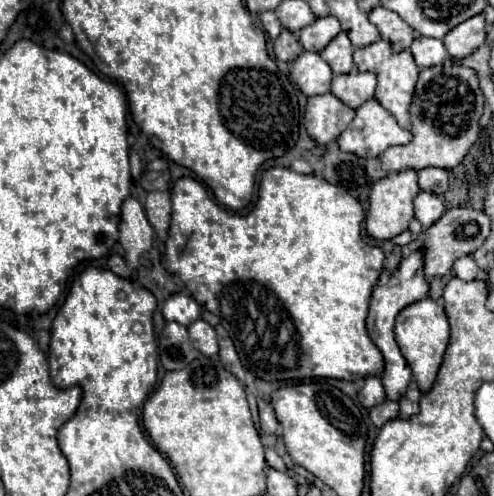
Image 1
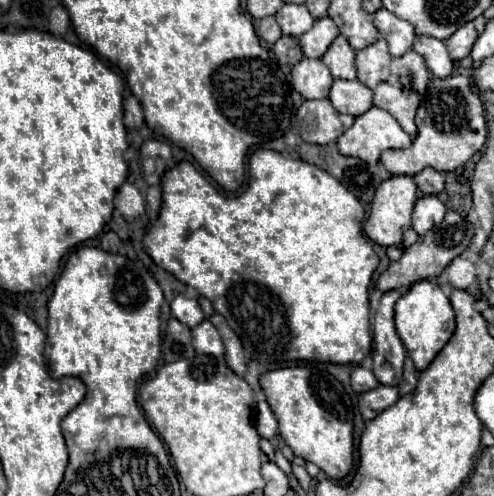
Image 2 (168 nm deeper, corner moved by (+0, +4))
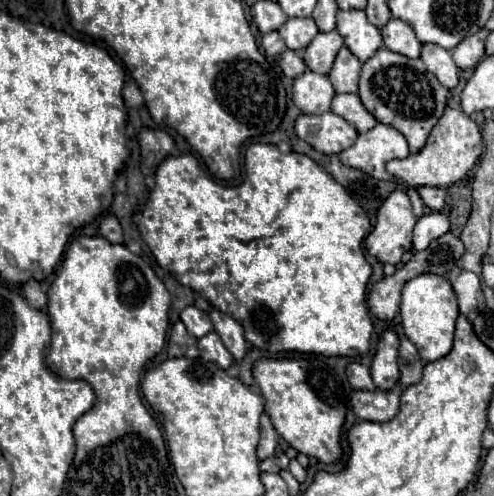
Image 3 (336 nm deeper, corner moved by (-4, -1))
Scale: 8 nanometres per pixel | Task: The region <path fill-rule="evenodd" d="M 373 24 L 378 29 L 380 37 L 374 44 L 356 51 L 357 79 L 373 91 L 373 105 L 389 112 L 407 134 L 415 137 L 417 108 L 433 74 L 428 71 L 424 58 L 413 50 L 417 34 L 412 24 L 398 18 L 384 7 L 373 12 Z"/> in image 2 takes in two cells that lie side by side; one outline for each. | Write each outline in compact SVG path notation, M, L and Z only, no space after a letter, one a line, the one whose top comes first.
M379 8L373 12L373 24L379 31L379 35L388 43L388 51L393 57L400 57L413 49L416 32L414 26L398 18L386 8Z
M380 36L374 44L356 51L355 65L357 79L373 91L373 105L389 112L407 134L417 136L415 123L417 108L430 79L433 78L433 74L428 71L424 63L424 58L413 49L403 56L393 57L388 51L388 43L385 43L385 39Z

